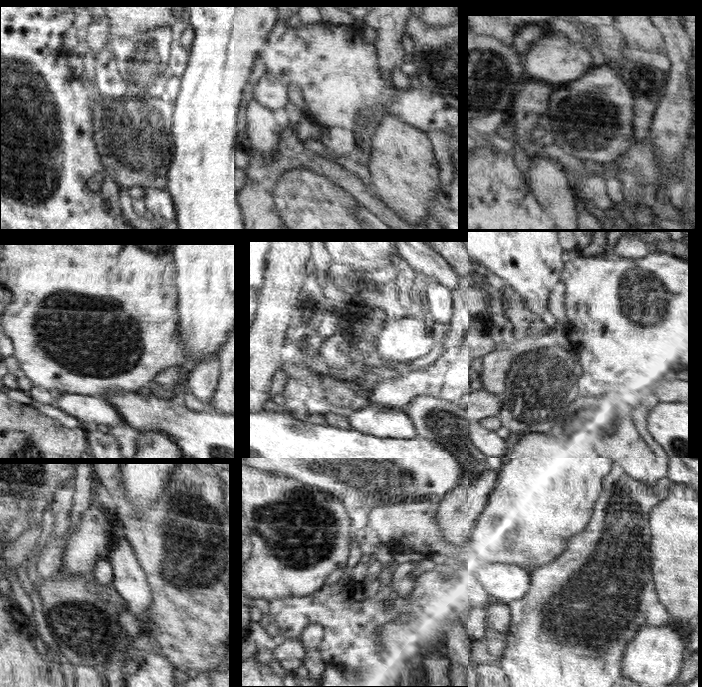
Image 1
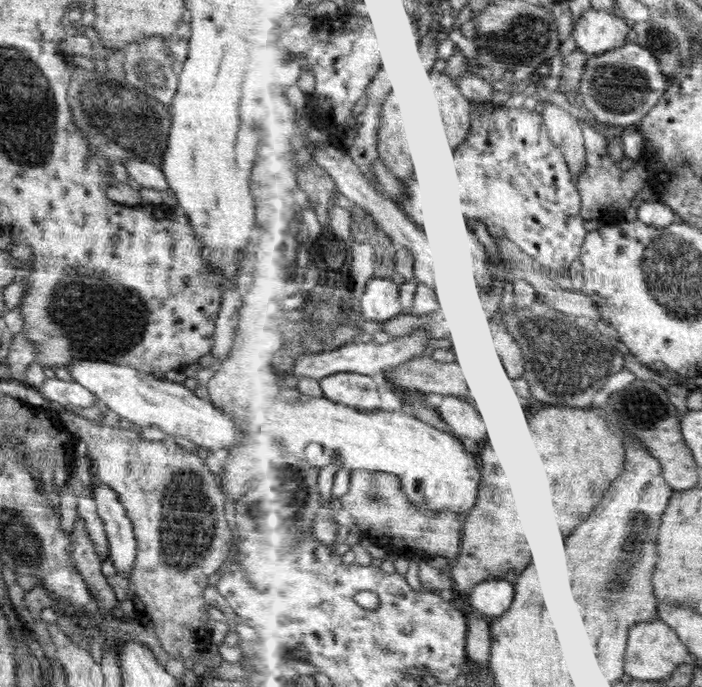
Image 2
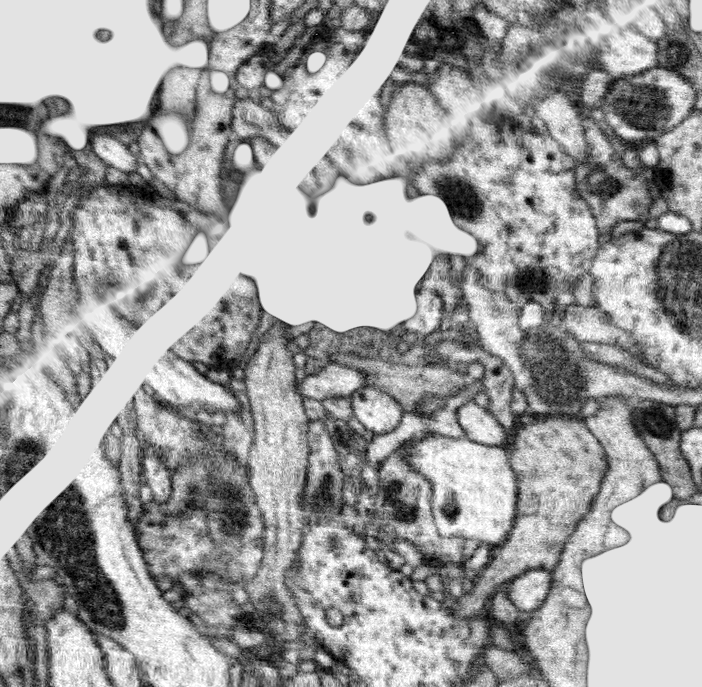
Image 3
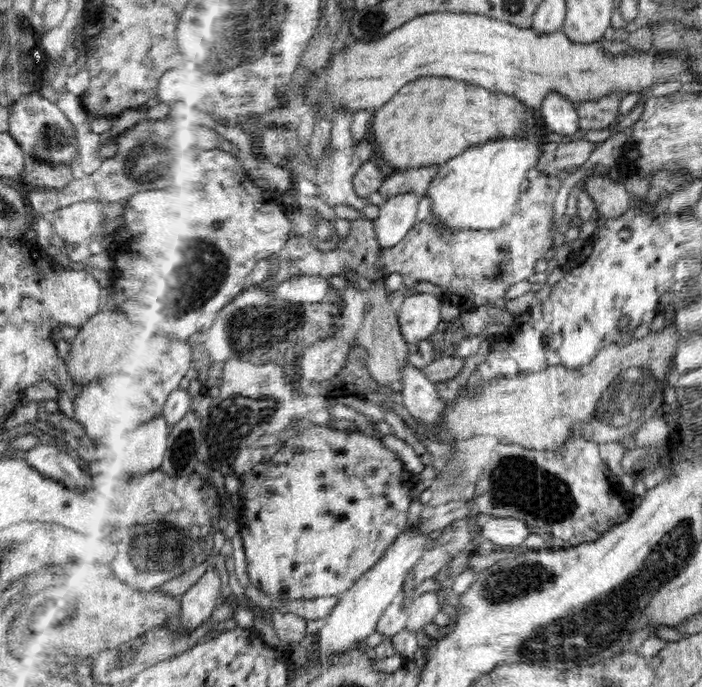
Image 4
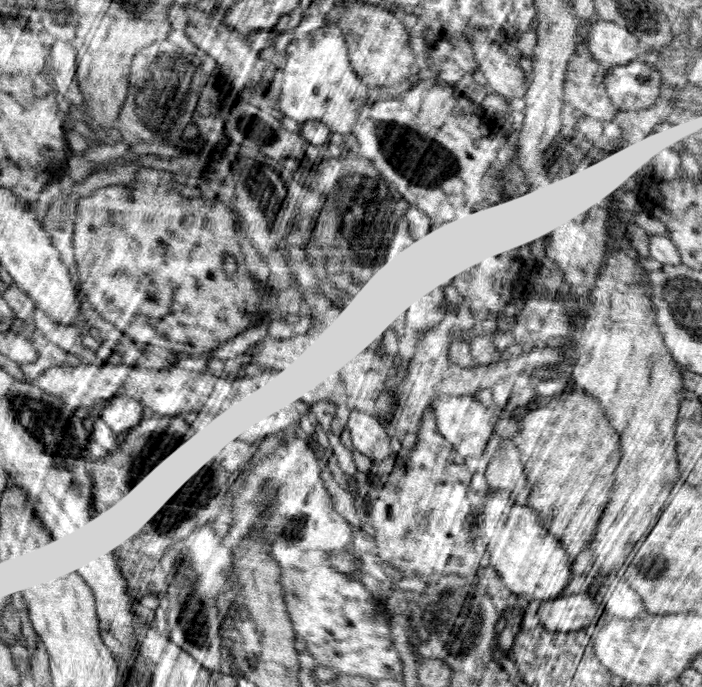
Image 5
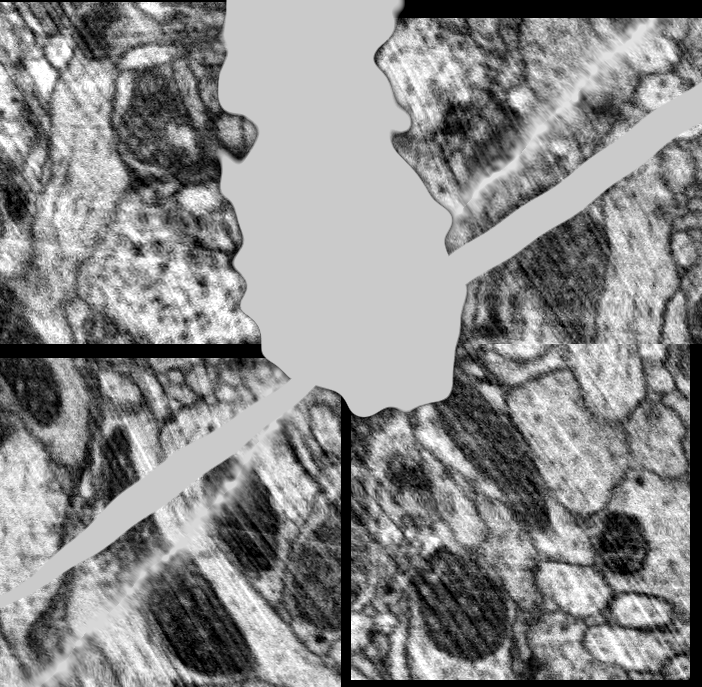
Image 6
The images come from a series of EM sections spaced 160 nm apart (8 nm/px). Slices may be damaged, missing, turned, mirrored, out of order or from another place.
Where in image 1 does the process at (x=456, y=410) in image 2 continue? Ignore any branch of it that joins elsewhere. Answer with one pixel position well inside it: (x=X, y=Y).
(x=488, y=443)

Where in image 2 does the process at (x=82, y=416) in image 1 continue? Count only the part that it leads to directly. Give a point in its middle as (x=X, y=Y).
(x=61, y=393)

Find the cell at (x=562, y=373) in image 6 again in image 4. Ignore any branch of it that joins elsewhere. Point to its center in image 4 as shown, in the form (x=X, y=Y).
(x=430, y=120)

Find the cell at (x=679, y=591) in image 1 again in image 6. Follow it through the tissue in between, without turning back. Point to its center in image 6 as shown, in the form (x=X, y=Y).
(x=659, y=539)

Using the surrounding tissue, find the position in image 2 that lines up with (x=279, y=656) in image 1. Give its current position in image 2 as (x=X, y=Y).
(x=246, y=652)

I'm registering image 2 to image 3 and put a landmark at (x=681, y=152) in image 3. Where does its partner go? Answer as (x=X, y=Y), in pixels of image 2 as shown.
(x=663, y=139)

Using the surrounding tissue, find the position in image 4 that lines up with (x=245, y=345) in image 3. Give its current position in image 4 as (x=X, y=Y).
(x=384, y=453)

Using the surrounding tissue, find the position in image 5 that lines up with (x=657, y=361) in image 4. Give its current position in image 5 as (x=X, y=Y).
(x=260, y=662)

